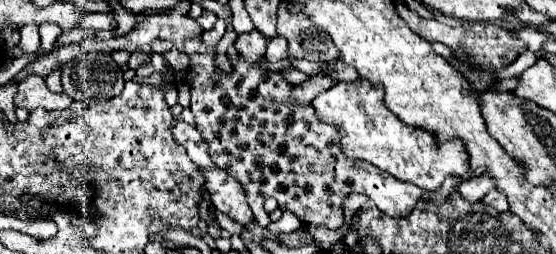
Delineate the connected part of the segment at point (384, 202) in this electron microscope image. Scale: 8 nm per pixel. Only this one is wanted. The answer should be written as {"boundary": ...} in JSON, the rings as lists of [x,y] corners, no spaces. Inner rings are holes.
{"boundary":[[[200,38],[188,40],[184,52],[192,60],[190,110],[194,112],[196,128],[208,142],[212,162],[242,182],[254,218],[262,228],[270,224],[270,216],[264,210],[266,196],[276,198],[282,210],[294,212],[306,224],[336,230],[345,225],[342,203],[350,192],[362,192],[388,216],[404,218],[416,202],[432,200],[442,204],[458,190],[458,176],[444,180],[436,192],[424,192],[414,184],[388,176],[374,164],[346,158],[338,146],[338,128],[320,122],[312,106],[290,104],[292,86],[278,72],[260,70],[242,58],[234,64],[232,76],[216,72],[216,48],[204,46]]]}

